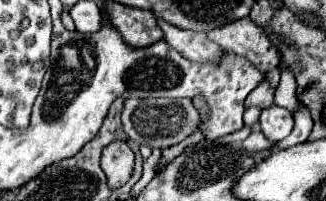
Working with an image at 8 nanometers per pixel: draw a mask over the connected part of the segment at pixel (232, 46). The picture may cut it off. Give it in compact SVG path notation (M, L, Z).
M249 18L231 22L225 28L209 32L207 36L223 50L251 60L251 64L263 74L271 72L281 62L277 48L273 48L269 38Z

